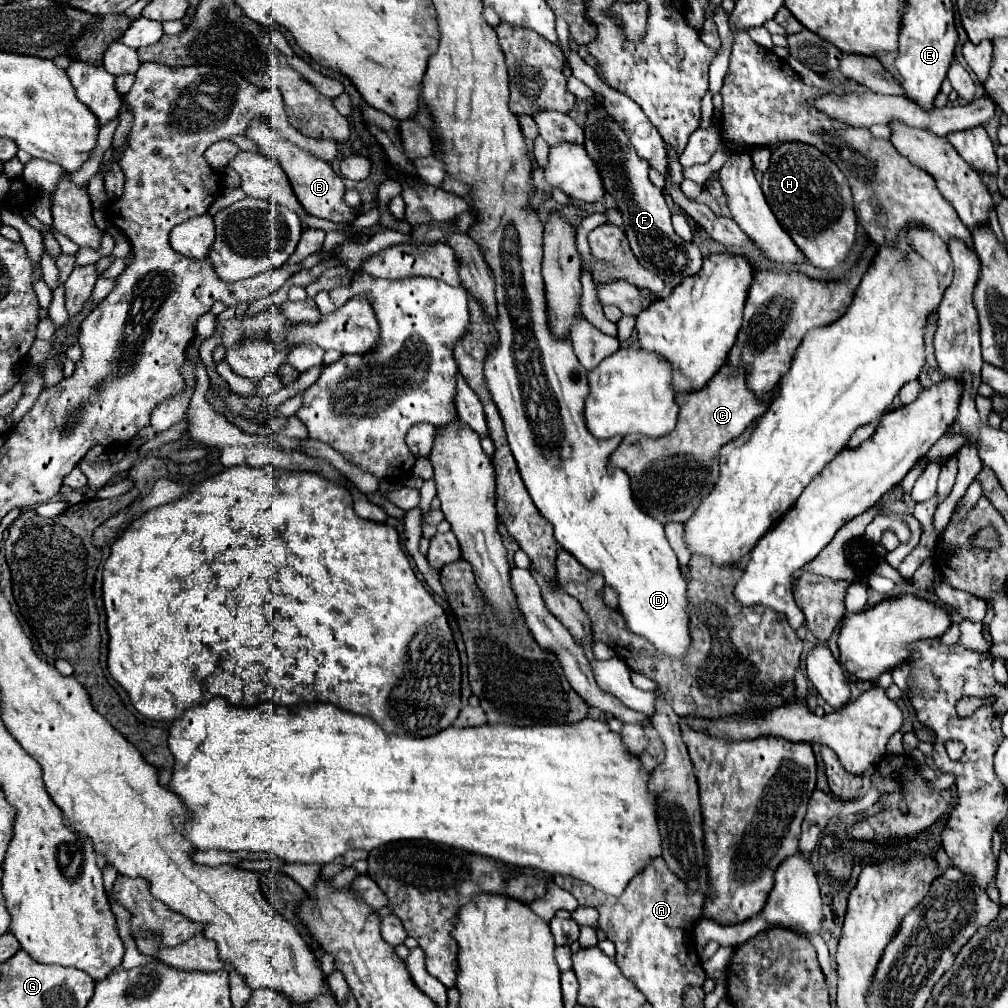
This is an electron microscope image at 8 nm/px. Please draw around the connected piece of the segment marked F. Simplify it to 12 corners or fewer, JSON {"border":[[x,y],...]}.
{"border":[[600,102],[584,148],[644,268],[678,286],[702,268],[664,192]]}

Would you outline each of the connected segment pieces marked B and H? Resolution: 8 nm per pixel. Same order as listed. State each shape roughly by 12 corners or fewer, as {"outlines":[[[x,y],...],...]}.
{"outlines":[[[256,116],[244,136],[286,172],[302,208],[350,224],[332,166]],[[802,142],[772,150],[762,192],[814,266],[848,260],[846,176]]]}

